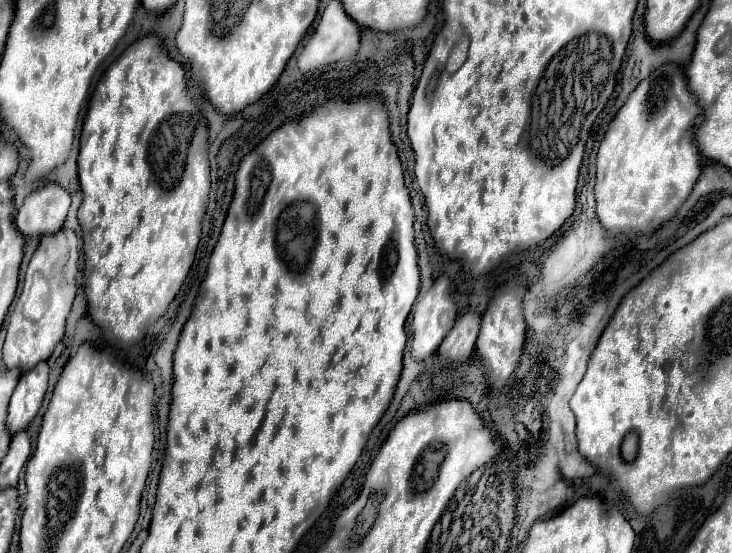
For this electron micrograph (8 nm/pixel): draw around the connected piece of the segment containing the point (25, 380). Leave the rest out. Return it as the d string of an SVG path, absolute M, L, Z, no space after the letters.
M40 362L32 370L24 372L10 398L8 406L8 430L24 430L38 414L48 388L48 364Z

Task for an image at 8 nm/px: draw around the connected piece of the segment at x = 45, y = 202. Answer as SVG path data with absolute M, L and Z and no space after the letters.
M48 182L24 200L16 214L16 228L26 238L54 234L64 224L68 206L70 194L62 186Z

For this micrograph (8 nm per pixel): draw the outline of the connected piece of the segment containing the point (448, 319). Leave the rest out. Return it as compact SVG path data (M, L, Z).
M444 276L434 280L432 288L414 304L412 314L412 356L424 360L436 352L456 320L456 304Z

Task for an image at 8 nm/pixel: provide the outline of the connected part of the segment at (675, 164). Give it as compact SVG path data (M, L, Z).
M662 64L648 78L644 78L628 96L624 106L610 122L596 156L596 214L600 224L610 232L610 236L628 230L648 234L674 218L702 172L702 154L696 144L696 128L700 126L700 122L702 108L696 96L688 90L682 68L676 64Z

